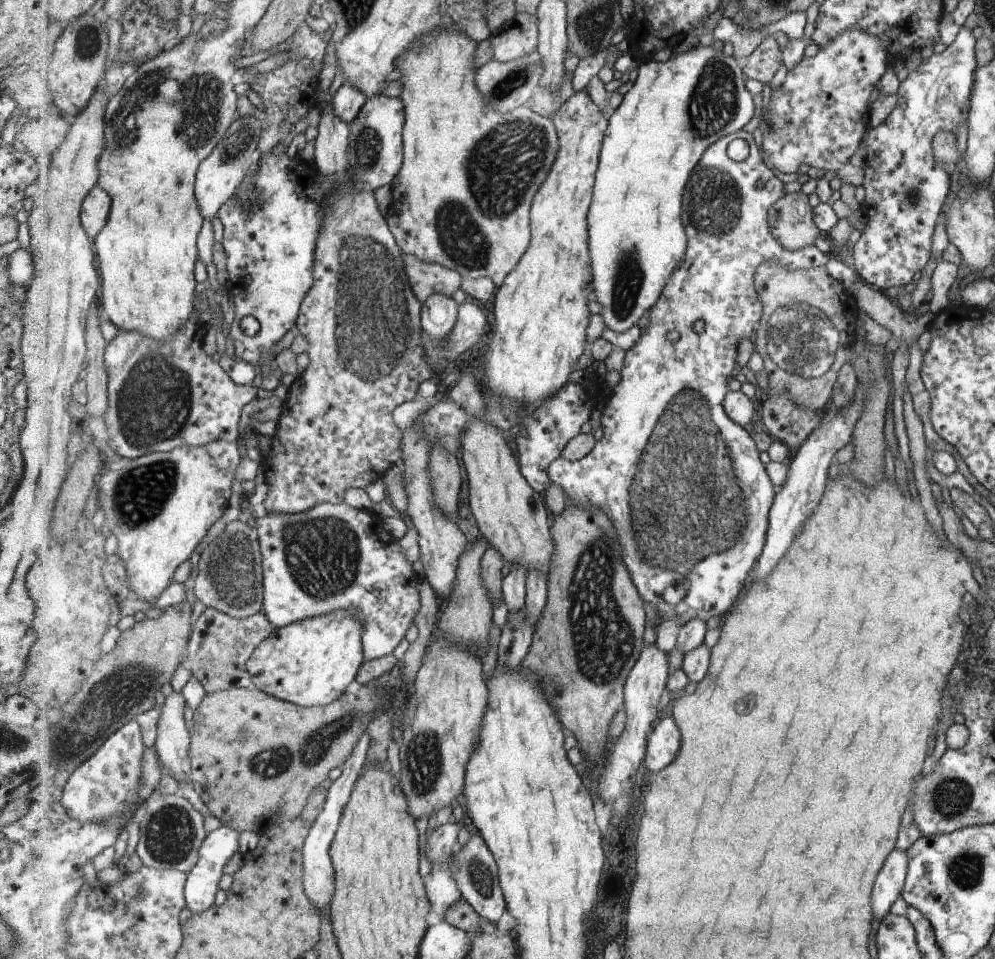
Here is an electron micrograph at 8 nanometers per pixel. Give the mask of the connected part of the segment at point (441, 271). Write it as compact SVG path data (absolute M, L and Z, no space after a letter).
M403 253L406 263L407 278L415 289L417 298L425 304L433 294L454 296L457 290L463 288L465 279L456 270L435 262L423 262L413 254Z

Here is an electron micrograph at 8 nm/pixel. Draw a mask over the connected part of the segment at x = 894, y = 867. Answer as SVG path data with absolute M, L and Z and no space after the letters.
M893 850L875 882L874 915L880 921L901 894L907 870L907 850Z

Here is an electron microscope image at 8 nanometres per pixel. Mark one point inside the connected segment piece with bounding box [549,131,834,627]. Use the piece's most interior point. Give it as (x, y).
(685, 485)

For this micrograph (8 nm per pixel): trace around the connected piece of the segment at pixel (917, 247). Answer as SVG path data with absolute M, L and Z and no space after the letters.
M961 26L954 40L946 46L942 52L939 52L939 54L931 54L929 58L920 60L919 64L917 64L913 70L910 72L907 71L905 80L898 83L898 89L896 92L897 104L893 106L893 110L889 112L887 118L885 118L880 125L877 125L874 128L870 127L866 132L867 136L864 138L864 149L866 150L865 160L867 161L867 166L865 166L864 169L863 180L863 185L866 190L866 199L865 202L862 202L862 212L865 212L868 221L866 227L862 230L859 242L854 244L852 253L854 256L854 269L857 271L857 274L859 274L860 279L865 283L869 283L883 291L885 291L887 287L895 288L905 286L909 280L913 278L913 274L919 272L919 270L925 266L925 262L927 262L927 258L929 258L931 232L933 232L935 220L937 220L937 216L939 216L941 204L943 204L943 200L945 200L945 196L947 196L947 192L949 192L949 174L947 174L947 170L944 167L939 166L938 161L934 158L933 140L938 132L950 131L953 135L957 134L959 126L965 122L965 118L968 118L968 105L970 104L970 94L973 92L974 73L975 56L973 56L973 36L971 36L969 29L965 28L965 26Z

